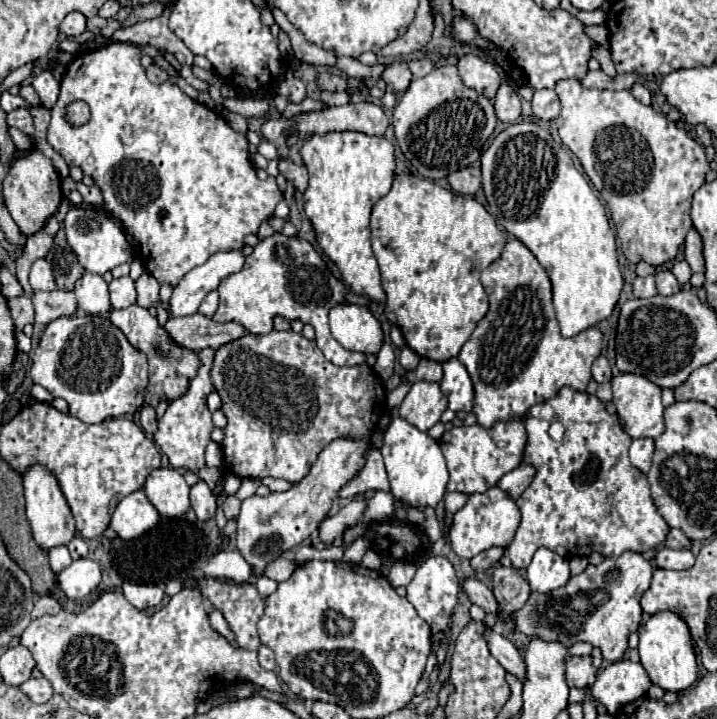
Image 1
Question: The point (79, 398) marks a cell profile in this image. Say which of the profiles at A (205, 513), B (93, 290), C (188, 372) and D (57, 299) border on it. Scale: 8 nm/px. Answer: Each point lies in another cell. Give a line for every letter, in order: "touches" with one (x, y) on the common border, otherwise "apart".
A: apart
B: touches (91, 314)
C: touches (138, 350)
D: touches (60, 317)

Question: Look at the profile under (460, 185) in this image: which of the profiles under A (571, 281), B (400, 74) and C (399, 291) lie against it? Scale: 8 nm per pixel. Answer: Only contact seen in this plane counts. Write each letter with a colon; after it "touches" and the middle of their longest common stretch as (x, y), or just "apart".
A: touches (480, 175)
B: apart
C: touches (460, 193)

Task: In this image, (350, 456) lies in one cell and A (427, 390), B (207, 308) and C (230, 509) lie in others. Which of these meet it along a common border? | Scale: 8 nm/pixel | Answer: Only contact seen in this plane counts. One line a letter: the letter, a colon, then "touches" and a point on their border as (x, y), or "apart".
A: apart
B: apart
C: touches (239, 510)

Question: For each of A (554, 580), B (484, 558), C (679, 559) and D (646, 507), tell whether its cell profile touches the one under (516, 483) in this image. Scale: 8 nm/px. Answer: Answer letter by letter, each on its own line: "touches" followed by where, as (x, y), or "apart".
A: apart
B: apart
C: apart
D: touches (531, 480)

